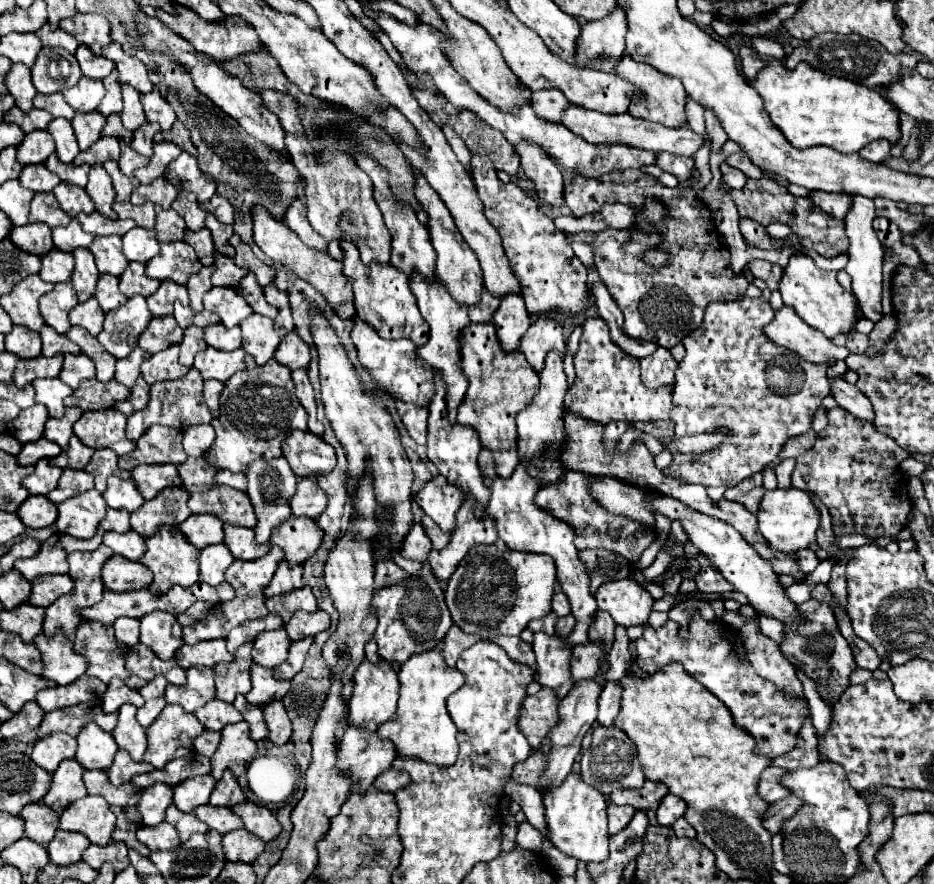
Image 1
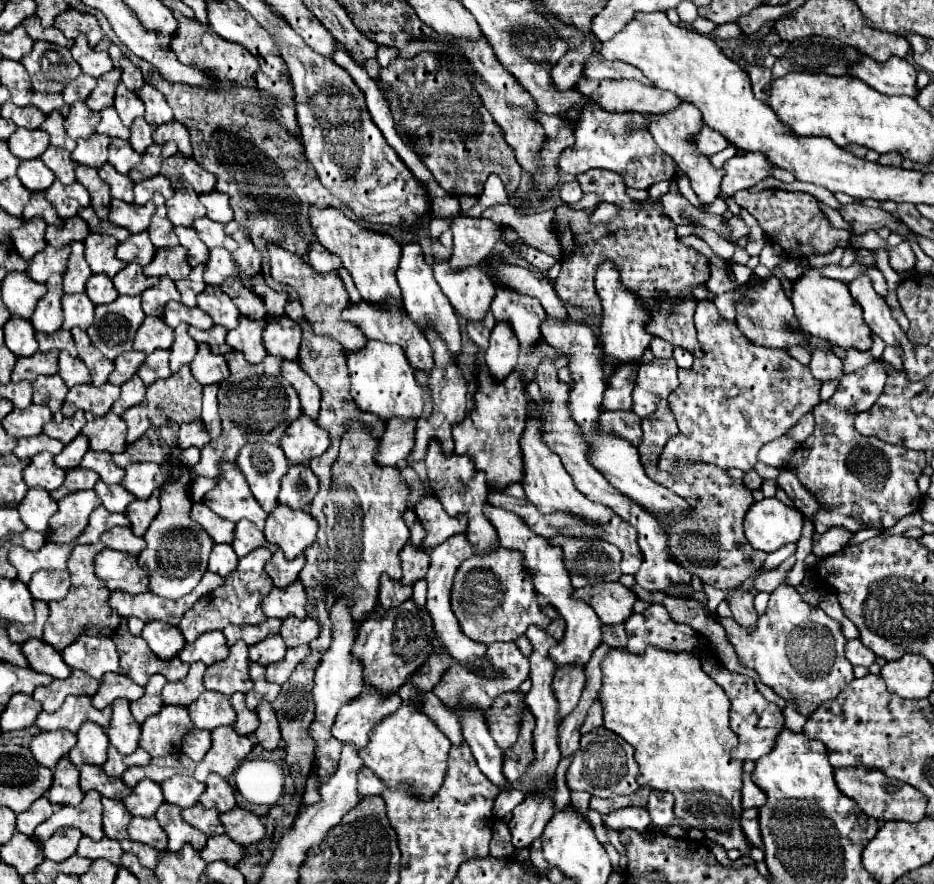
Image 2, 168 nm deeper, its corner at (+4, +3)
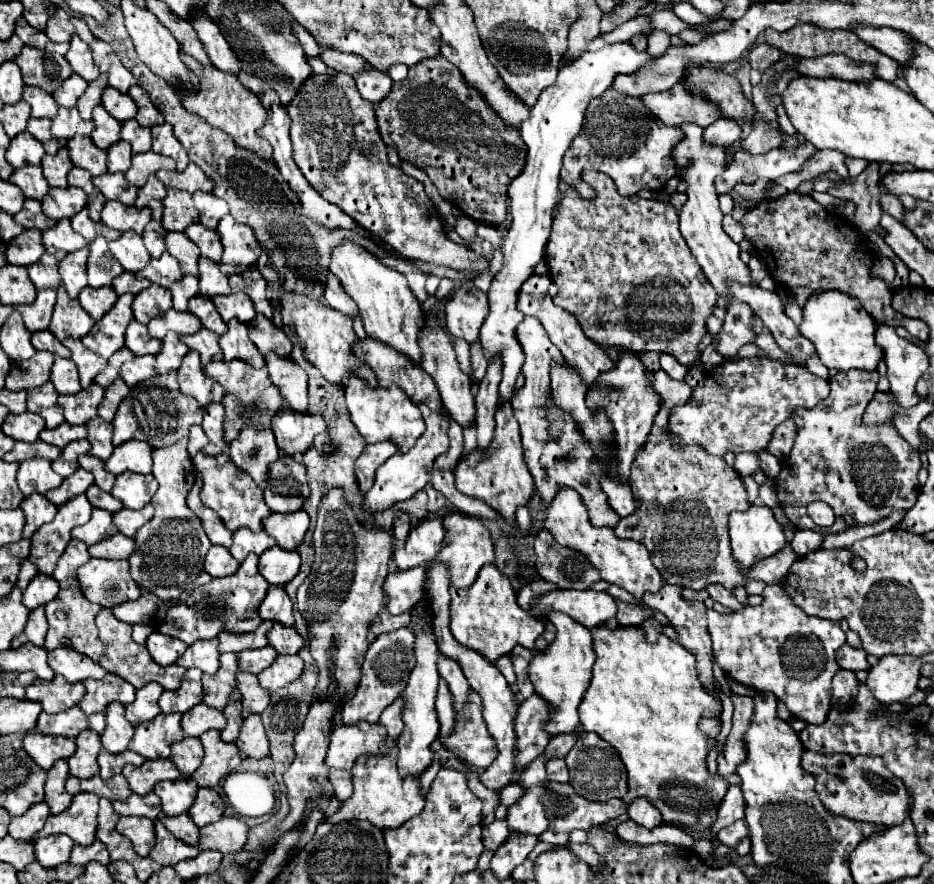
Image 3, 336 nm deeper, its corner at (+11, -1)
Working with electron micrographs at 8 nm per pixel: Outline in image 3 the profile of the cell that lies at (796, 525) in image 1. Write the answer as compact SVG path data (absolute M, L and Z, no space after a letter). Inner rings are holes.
M749 507L747 511L733 511L729 515L729 537L733 557L739 561L741 569L749 569L753 563L761 561L763 557L771 557L787 545L783 525L775 519L769 507Z

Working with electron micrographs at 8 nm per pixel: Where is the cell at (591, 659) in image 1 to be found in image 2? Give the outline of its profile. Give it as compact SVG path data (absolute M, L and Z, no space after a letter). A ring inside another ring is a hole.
M578 667L556 669L552 679L552 691L558 701L558 721L562 721L576 707L584 685L586 685L584 669L578 669Z

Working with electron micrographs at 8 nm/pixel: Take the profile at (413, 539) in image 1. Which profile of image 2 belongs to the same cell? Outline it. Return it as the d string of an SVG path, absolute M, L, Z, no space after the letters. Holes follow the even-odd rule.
M406 545L400 551L400 561L402 561L402 569L404 569L404 577L402 577L402 585L414 585L416 581L426 577L428 565L430 565L430 555L426 551L416 551L414 545Z

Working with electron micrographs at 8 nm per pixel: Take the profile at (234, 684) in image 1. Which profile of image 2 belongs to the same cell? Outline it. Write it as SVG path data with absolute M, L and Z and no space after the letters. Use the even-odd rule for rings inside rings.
M238 641L230 647L230 653L224 661L218 661L206 669L204 687L208 691L218 691L226 697L232 697L236 691L248 693L252 689L248 667L248 645L244 641Z

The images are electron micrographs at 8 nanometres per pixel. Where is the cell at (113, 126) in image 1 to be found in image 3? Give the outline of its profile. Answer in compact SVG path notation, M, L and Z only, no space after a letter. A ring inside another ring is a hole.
M99 105L97 109L93 109L93 123L95 123L95 131L91 133L91 139L97 147L107 149L109 145L119 141L119 131L121 131L121 123L115 121L105 109L103 105Z

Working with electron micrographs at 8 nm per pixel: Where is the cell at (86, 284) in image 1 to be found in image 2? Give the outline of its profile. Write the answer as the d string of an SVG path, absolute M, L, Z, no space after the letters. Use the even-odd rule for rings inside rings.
M76 241L70 247L72 247L72 253L70 253L68 269L64 273L64 291L66 293L84 293L84 285L86 285L88 277L92 275L92 271L88 269L88 263L84 259L84 243Z

